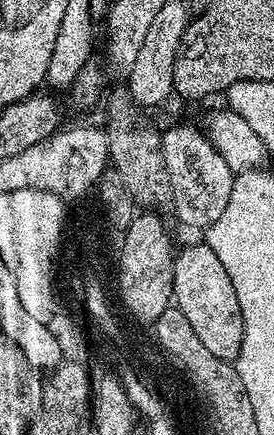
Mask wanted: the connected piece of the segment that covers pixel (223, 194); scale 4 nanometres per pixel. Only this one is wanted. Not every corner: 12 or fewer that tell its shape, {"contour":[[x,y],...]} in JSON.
{"contour":[[205,130],[162,131],[172,208],[211,227],[232,197],[235,168]]}

